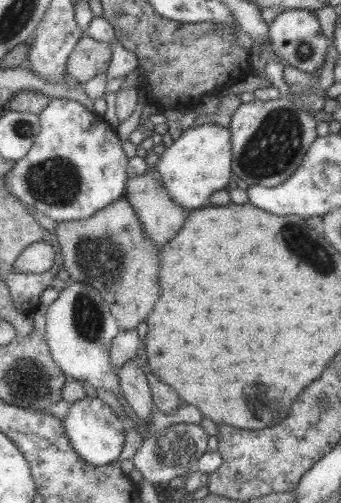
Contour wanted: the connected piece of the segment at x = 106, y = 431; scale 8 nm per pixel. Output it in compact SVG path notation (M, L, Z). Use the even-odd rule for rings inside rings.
M85 396L70 403L62 425L75 454L83 462L101 466L118 460L124 443L123 421L101 398Z

